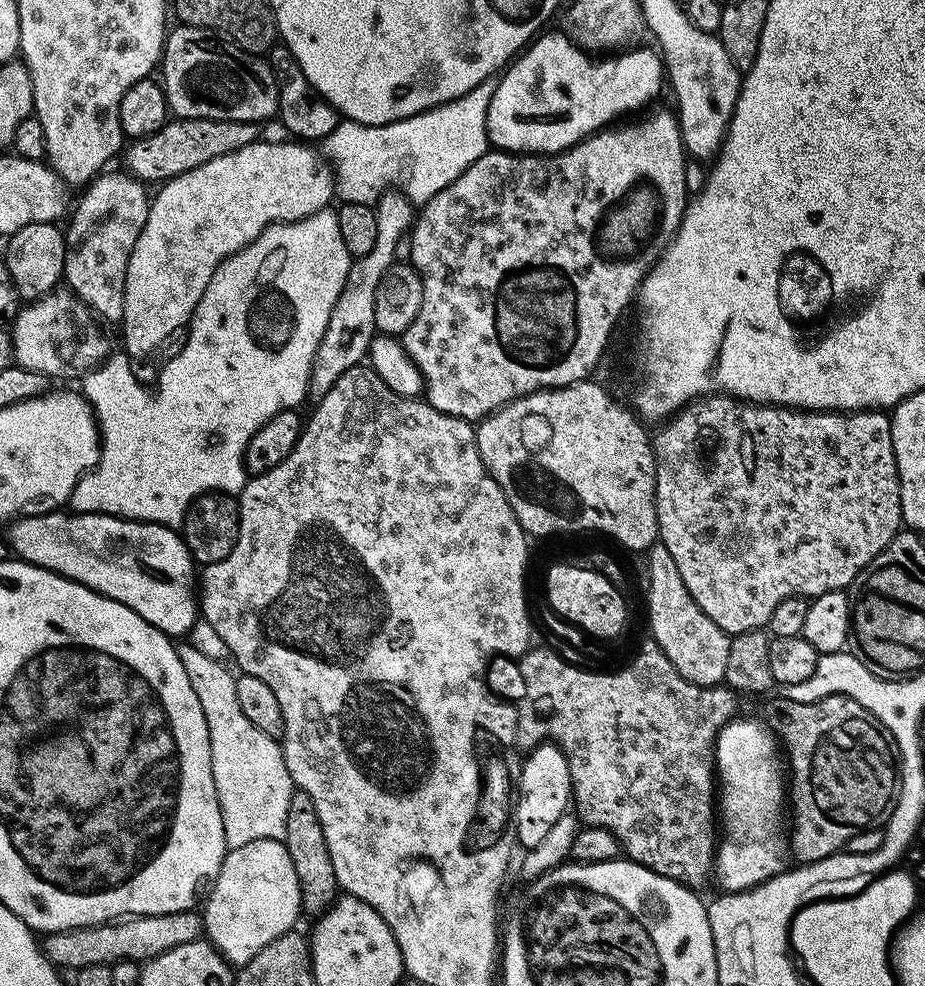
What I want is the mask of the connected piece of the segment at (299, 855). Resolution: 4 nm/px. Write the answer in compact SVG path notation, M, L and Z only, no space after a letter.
M293 791L290 807L286 812L286 834L283 841L294 864L295 874L298 875L301 909L307 915L310 913L316 916L323 913L335 899L334 890L337 891L338 885L330 852L326 847L325 834L318 821L317 810L314 809L310 796L305 792Z

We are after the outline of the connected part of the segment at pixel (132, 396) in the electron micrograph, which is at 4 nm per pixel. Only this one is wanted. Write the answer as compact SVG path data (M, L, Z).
M323 210L310 214L301 220L291 220L288 224L272 224L264 228L262 234L254 242L250 242L240 252L235 252L229 260L224 260L214 270L214 278L206 286L202 298L192 312L192 318L186 325L188 337L177 356L172 356L164 364L160 372L160 381L156 384L156 392L143 388L132 373L133 361L127 355L109 355L103 364L83 377L82 395L96 415L96 427L100 429L100 460L91 472L84 473L72 491L71 511L101 512L104 516L123 516L125 520L142 520L145 524L163 524L165 528L175 529L184 523L186 510L192 501L204 492L227 492L239 494L246 483L244 470L244 450L246 442L274 414L284 408L301 407L308 393L308 379L312 373L314 354L318 350L318 342L322 342L322 334L326 334L326 322L330 322L330 310L334 310L334 302L338 302L338 294L342 294L342 286L346 282L346 274L350 270L353 257L349 256L342 242L342 234L338 231L338 218L335 211Z

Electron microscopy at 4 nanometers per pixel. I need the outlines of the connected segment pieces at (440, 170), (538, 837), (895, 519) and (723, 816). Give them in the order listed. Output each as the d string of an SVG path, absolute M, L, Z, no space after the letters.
M485 82L462 94L462 98L454 98L422 114L389 124L370 126L341 119L340 124L334 126L334 130L330 130L330 134L322 140L322 156L331 167L335 195L341 196L339 199L345 204L375 205L385 192L395 190L413 206L428 204L430 198L438 194L438 190L446 190L446 186L450 186L454 178L461 176L470 165L478 162L478 158L489 151L488 128L485 124L492 90L493 85Z
M551 742L536 745L523 757L518 768L518 783L514 801L514 823L516 826L516 844L524 850L531 850L546 838L550 826L558 822L558 818L566 814L572 800L572 779L570 768L566 766L566 758L562 750Z
M708 394L699 400L684 405L679 412L668 417L651 437L652 457L656 459L656 517L658 518L659 543L670 550L690 590L690 598L702 606L702 610L729 637L743 632L755 632L767 625L774 606L782 598L802 596L815 598L827 592L839 592L854 582L856 575L902 530L902 506L900 505L900 483L898 466L894 458L892 441L892 422L889 413L884 410L797 410L781 408L774 404L753 404L736 399L735 396Z
M733 720L720 731L720 736L716 739L716 775L718 777L718 824L722 829L716 845L716 855L714 857L714 880L721 884L725 893L744 892L748 888L753 888L756 884L764 884L771 876L777 876L779 872L785 871L789 867L790 861L790 840L786 835L786 764L782 759L782 748L775 735L770 734L767 727L764 728L756 720Z

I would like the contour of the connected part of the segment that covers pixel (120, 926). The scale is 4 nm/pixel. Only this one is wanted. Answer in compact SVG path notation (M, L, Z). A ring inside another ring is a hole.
M189 910L157 916L130 916L95 924L89 928L76 928L65 932L50 932L43 937L42 947L57 969L75 970L87 964L117 964L120 960L143 962L153 960L174 946L186 946L202 936L202 916L199 911Z

